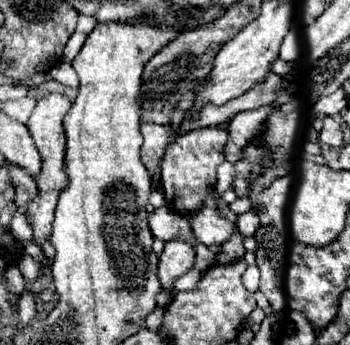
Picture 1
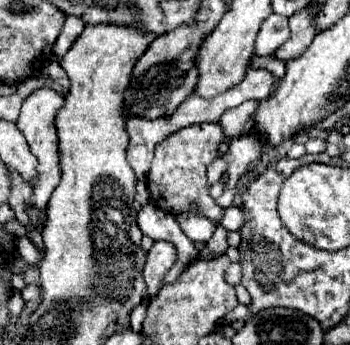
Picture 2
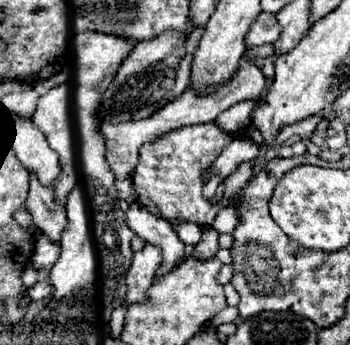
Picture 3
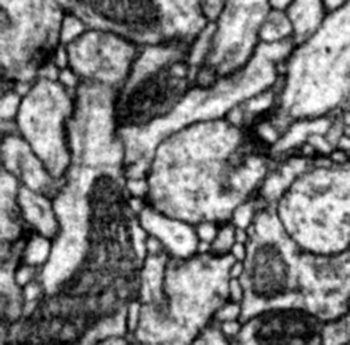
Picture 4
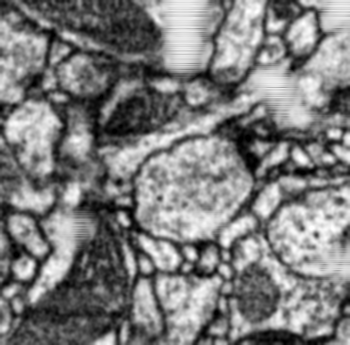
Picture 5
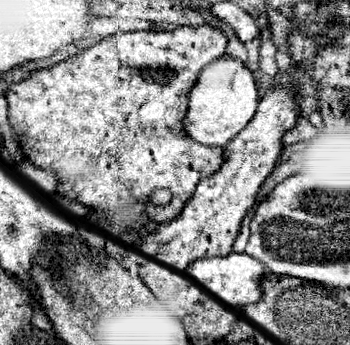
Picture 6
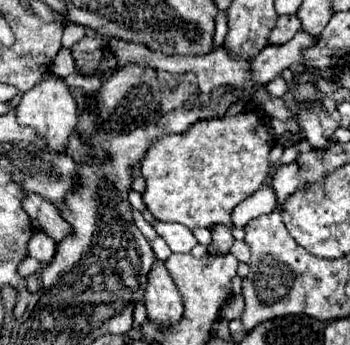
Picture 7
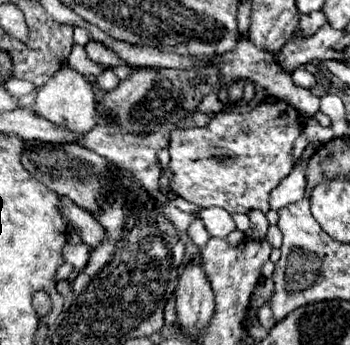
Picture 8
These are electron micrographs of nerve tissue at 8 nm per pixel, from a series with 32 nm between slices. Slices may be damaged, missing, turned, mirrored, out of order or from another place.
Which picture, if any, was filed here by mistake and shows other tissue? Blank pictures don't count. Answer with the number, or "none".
6

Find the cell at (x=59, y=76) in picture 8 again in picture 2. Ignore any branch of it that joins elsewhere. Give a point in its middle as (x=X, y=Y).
(x=37, y=122)

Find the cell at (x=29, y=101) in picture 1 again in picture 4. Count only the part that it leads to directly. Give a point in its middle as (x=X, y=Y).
(x=4, y=105)

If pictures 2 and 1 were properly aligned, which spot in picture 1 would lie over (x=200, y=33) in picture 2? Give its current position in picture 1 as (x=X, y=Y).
(x=225, y=37)

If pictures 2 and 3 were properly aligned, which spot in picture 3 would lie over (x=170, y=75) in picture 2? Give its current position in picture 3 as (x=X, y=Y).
(x=158, y=77)

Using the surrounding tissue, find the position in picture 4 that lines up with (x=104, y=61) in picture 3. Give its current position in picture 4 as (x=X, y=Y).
(x=121, y=60)

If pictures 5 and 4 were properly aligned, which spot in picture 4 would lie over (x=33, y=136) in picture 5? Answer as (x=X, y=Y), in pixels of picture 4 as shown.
(x=48, y=121)

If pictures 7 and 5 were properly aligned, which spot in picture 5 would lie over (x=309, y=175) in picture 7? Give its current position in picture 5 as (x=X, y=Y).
(x=292, y=196)

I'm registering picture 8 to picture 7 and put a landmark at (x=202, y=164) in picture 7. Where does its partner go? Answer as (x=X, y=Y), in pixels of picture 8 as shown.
(x=230, y=156)

